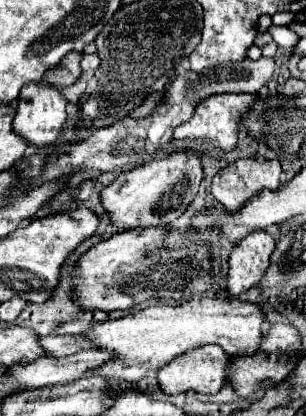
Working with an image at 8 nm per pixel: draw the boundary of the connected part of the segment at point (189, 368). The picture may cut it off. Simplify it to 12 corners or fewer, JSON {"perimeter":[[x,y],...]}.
{"perimeter":[[219,345],[175,357],[159,371],[165,395],[217,393],[233,357]]}

